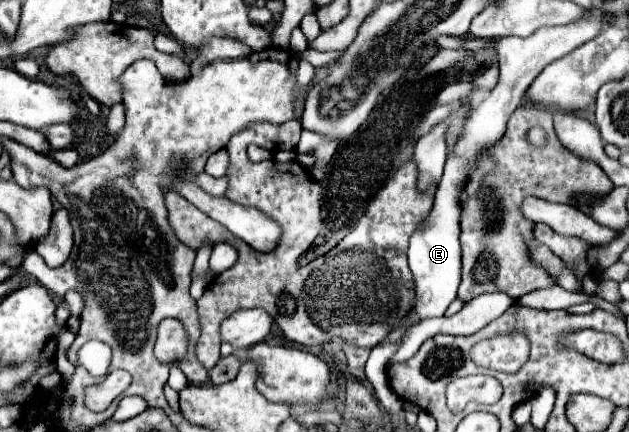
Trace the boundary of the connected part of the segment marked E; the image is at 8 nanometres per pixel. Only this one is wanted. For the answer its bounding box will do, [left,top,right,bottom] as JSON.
[408,21,600,317]

